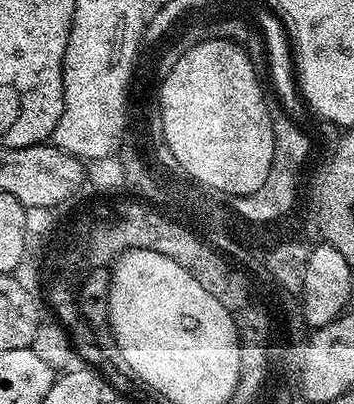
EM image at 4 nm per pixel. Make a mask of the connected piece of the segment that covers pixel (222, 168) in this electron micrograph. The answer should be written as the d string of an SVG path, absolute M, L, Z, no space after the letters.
M235 41L201 42L177 60L158 91L164 139L184 172L192 181L238 198L264 187L274 141L270 105L244 50Z

